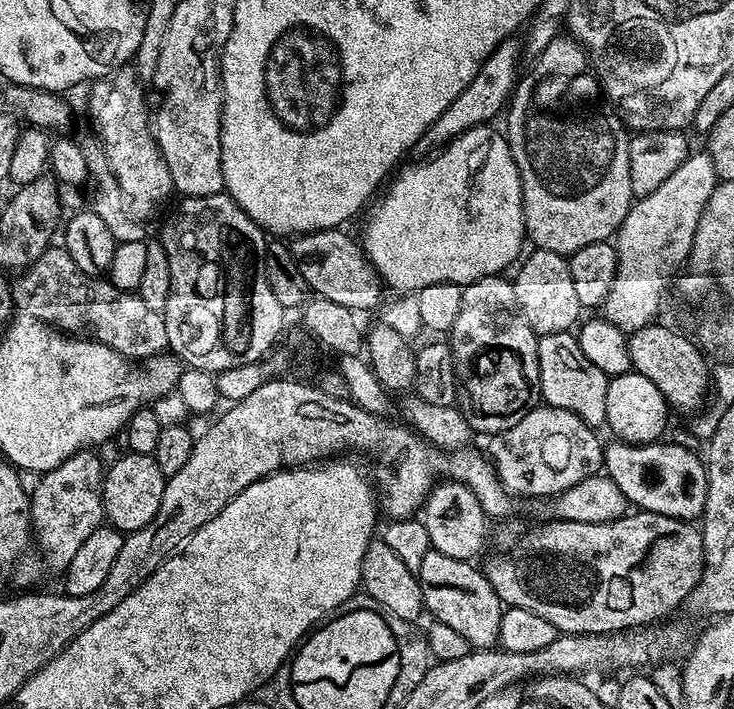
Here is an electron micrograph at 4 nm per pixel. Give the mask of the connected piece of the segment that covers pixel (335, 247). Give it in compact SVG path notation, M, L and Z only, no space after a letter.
M324 228L321 232L305 232L297 235L290 244L292 257L298 266L298 271L302 273L302 278L306 278L309 289L317 297L329 299L340 306L353 310L360 308L381 307L380 288L382 281L376 275L376 269L364 255L361 245L356 244L340 228Z

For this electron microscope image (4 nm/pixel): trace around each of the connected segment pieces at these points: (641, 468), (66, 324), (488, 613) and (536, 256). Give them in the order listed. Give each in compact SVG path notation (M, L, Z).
M609 443L604 449L604 468L634 468L634 506L637 509L675 520L695 521L703 517L706 506L708 469L705 461L680 444L664 443Z
M49 246L17 276L20 277L13 279L10 284L12 302L17 313L38 318L44 324L67 332L69 336L96 340L133 362L144 361L168 348L168 335L161 313L152 312L150 306L146 306L146 302L142 302L142 298L135 291L120 291L107 279L87 276L82 270L78 270L78 266L74 266L74 258L70 258L70 254L62 246Z
M429 550L426 558L422 558L418 579L425 609L429 613L432 611L439 623L458 630L458 634L472 643L473 649L483 650L493 647L500 639L502 605L487 575L481 569L479 572L475 566L475 563L467 560L450 558L446 554Z
M532 250L526 256L523 257L524 265L523 260L519 265L520 273L514 276L514 294L526 322L530 322L532 329L540 336L569 331L573 327L571 324L575 325L581 319L582 309L578 302L578 293L574 290L574 278L570 278L567 259L556 252L539 250Z

